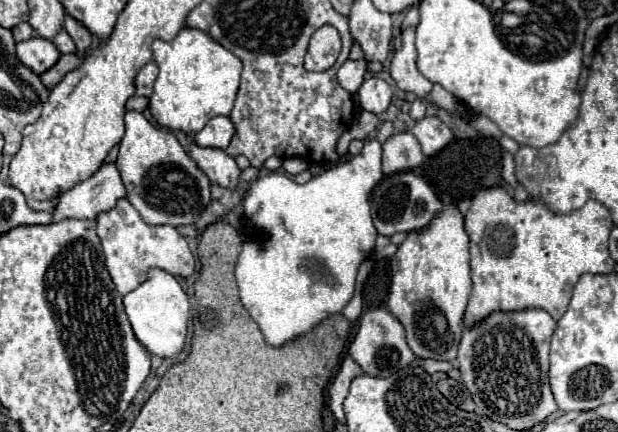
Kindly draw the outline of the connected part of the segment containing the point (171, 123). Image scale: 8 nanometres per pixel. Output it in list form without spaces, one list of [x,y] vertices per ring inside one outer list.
[[[185,26],[171,42],[153,42],[153,60],[159,66],[159,76],[149,98],[149,110],[159,126],[197,134],[211,118],[229,116],[239,90],[241,60],[209,38],[209,34]]]

